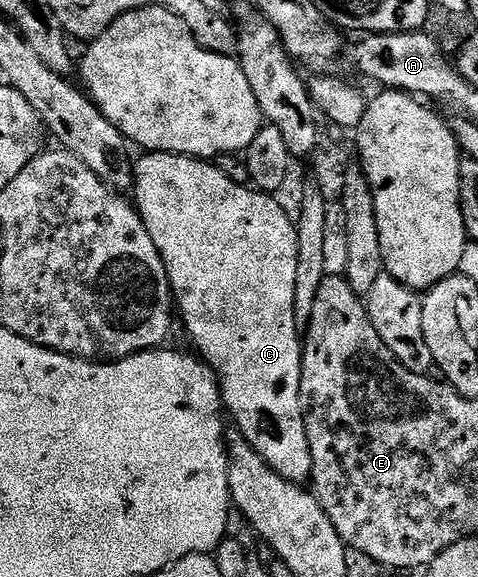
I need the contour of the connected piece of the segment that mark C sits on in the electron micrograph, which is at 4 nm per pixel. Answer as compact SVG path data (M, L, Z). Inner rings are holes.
M146 152L142 159L134 162L134 185L132 187L133 205L142 218L142 223L148 228L148 236L152 236L152 244L162 257L166 275L170 281L170 293L176 303L180 322L186 325L190 338L194 341L193 349L200 355L201 361L214 370L217 389L222 392L223 407L234 417L233 425L248 440L248 444L265 460L284 480L305 483L312 472L312 452L308 448L308 436L302 419L300 404L300 376L302 375L302 347L300 327L296 324L296 264L298 263L298 227L295 219L286 215L286 210L277 202L277 197L269 193L251 188L241 182L233 182L222 171L221 165L201 158L188 158L185 154L156 154Z

